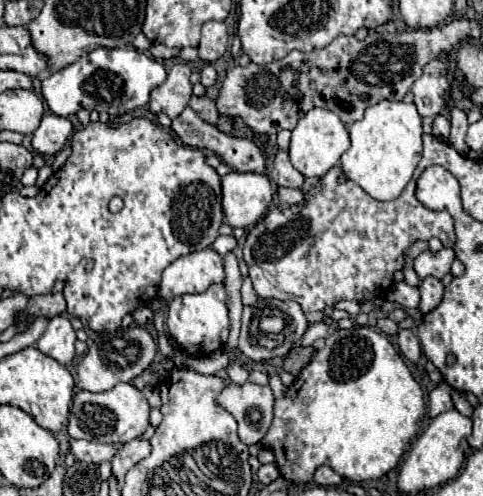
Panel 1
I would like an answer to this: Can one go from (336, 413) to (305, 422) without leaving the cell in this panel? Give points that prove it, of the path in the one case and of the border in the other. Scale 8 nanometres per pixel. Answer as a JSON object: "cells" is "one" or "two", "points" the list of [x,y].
{"cells":"one","points":[[309,425]]}

